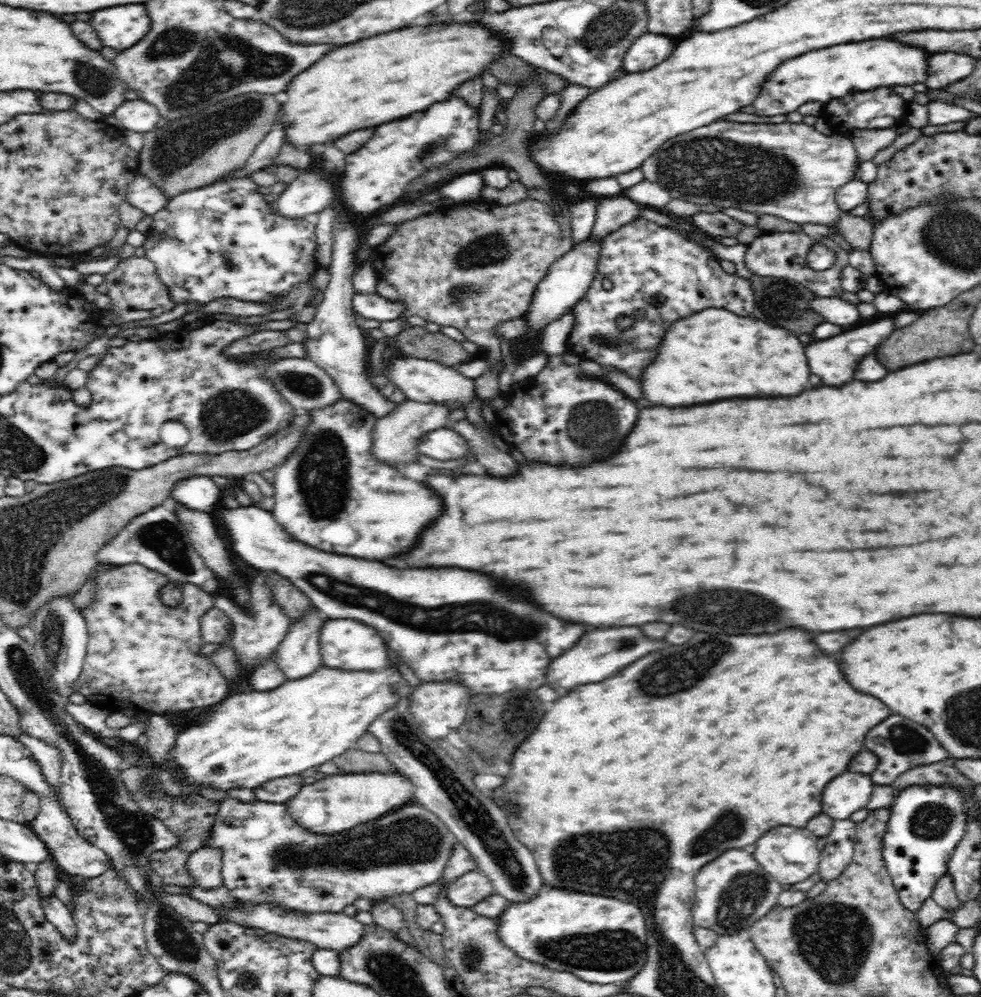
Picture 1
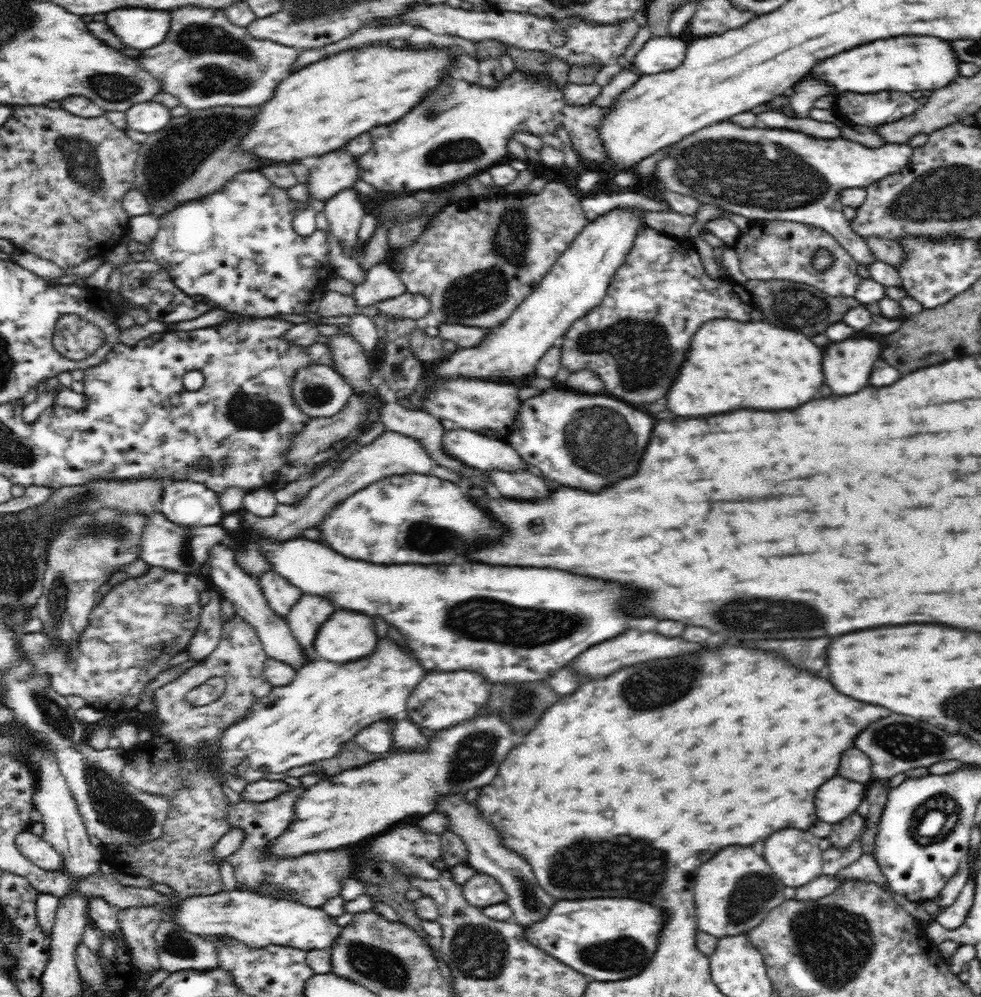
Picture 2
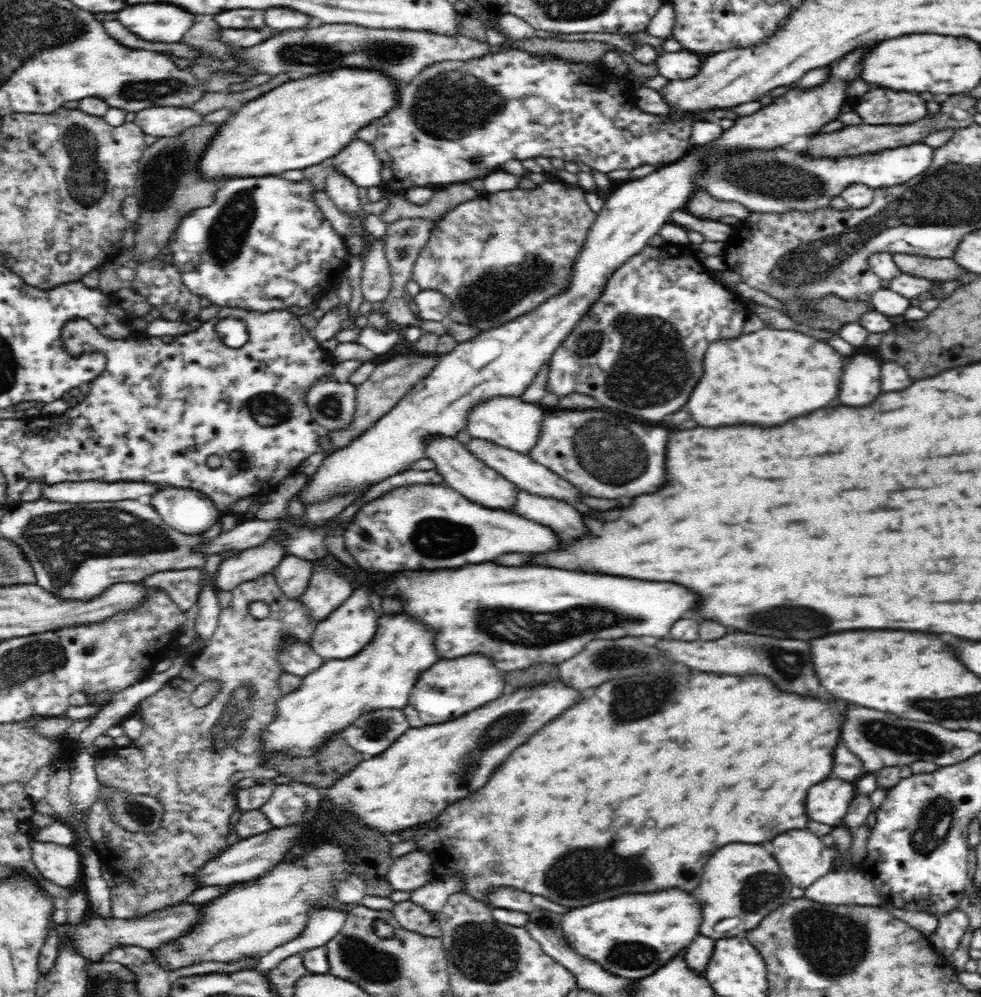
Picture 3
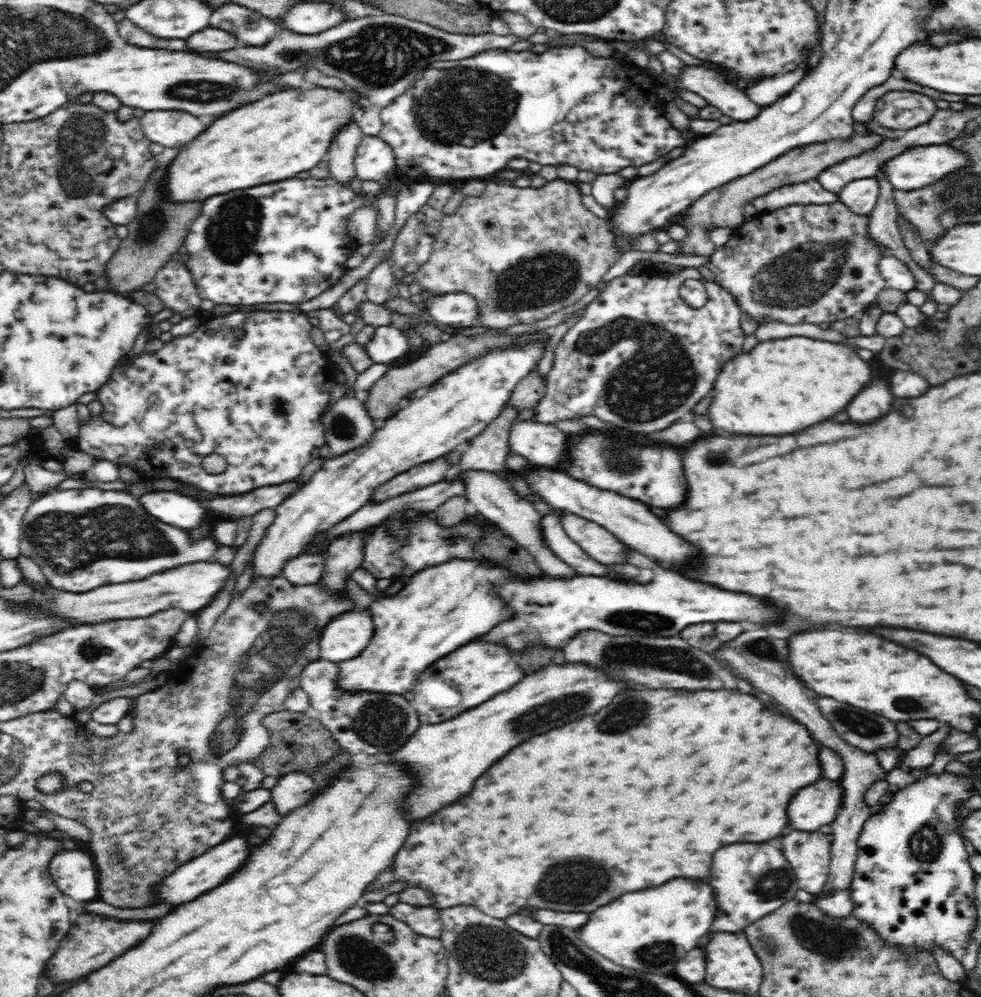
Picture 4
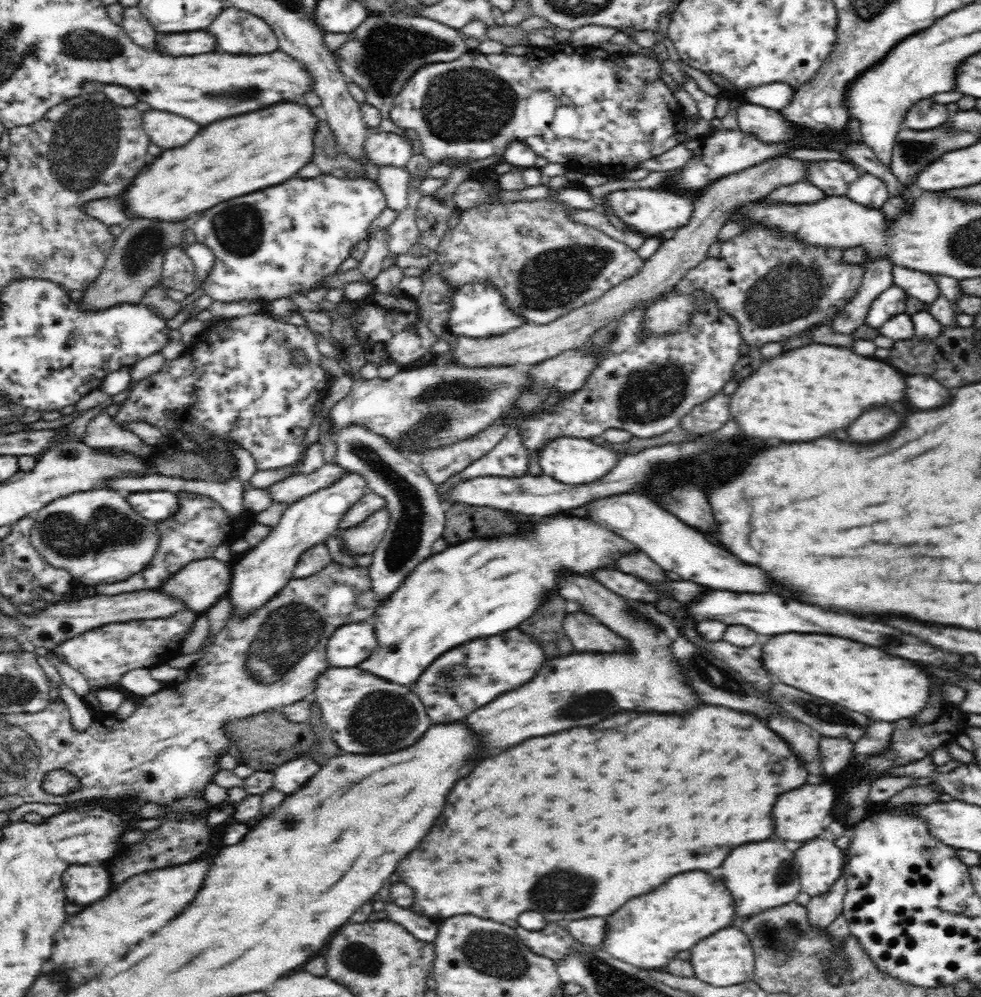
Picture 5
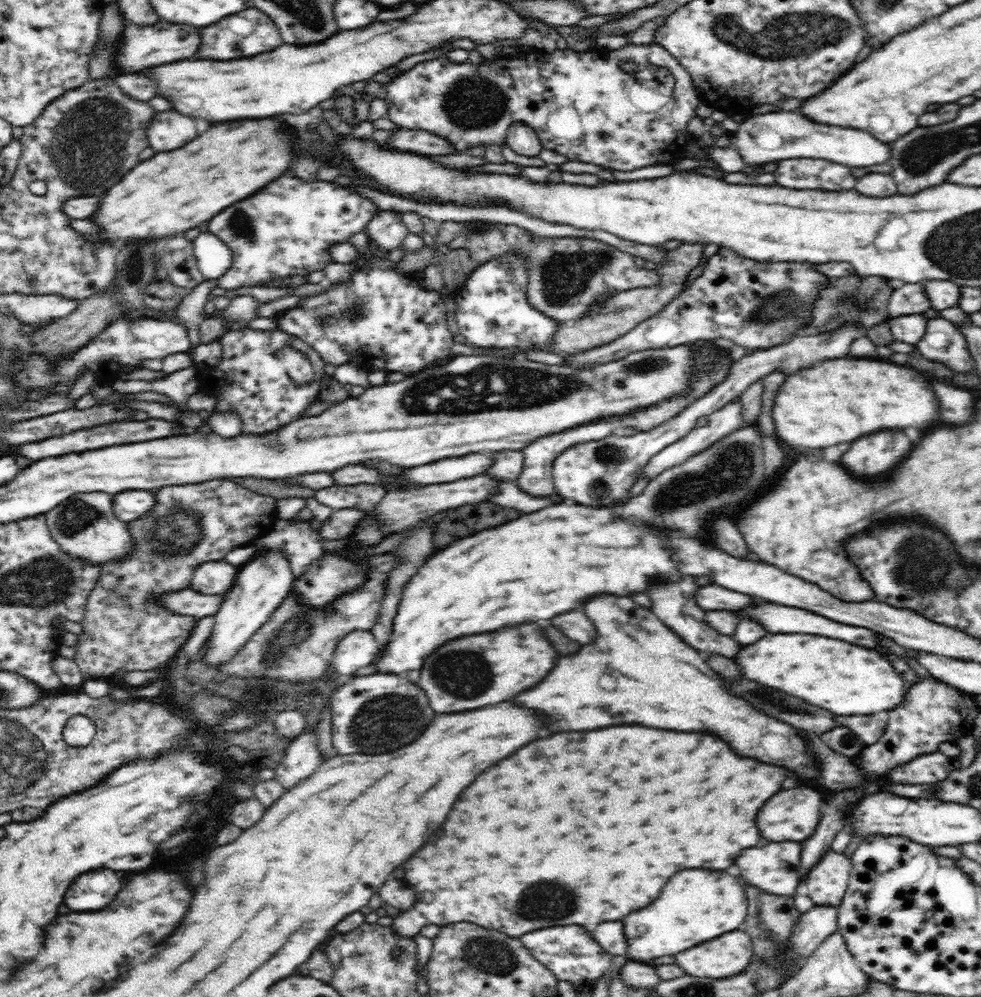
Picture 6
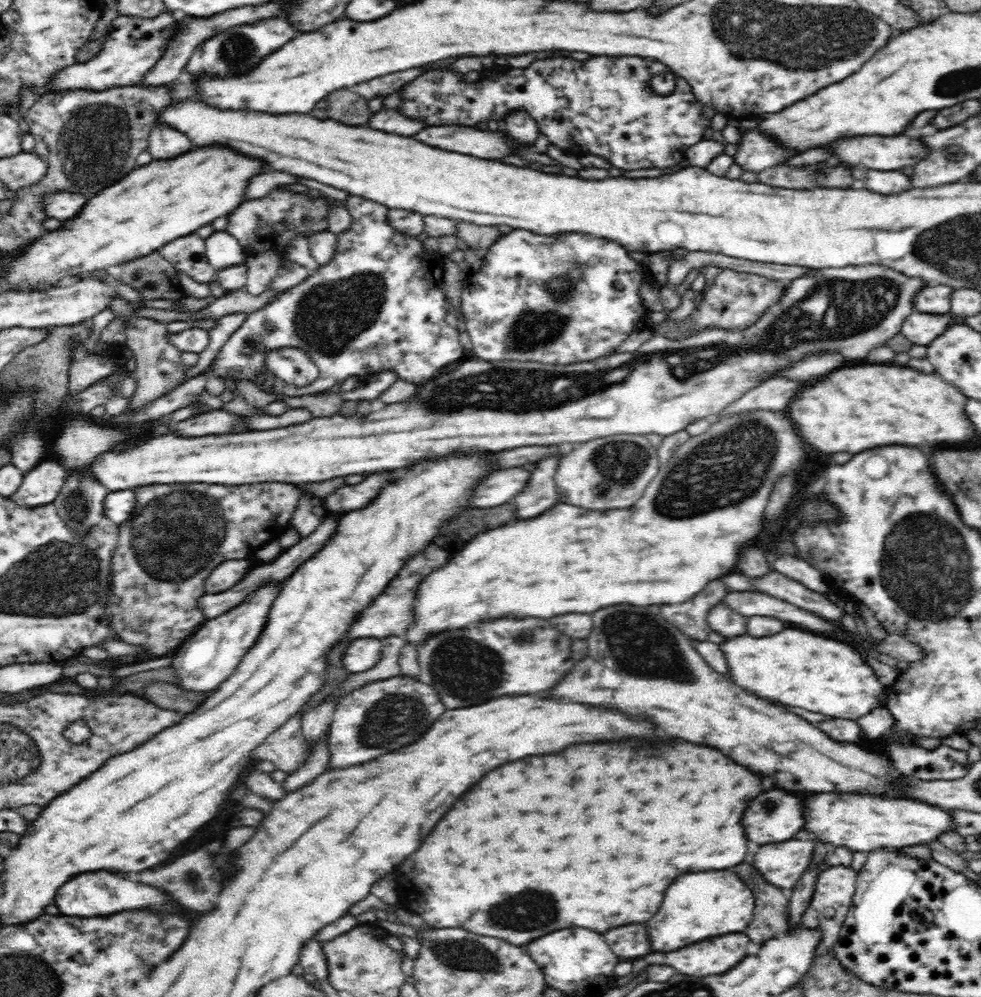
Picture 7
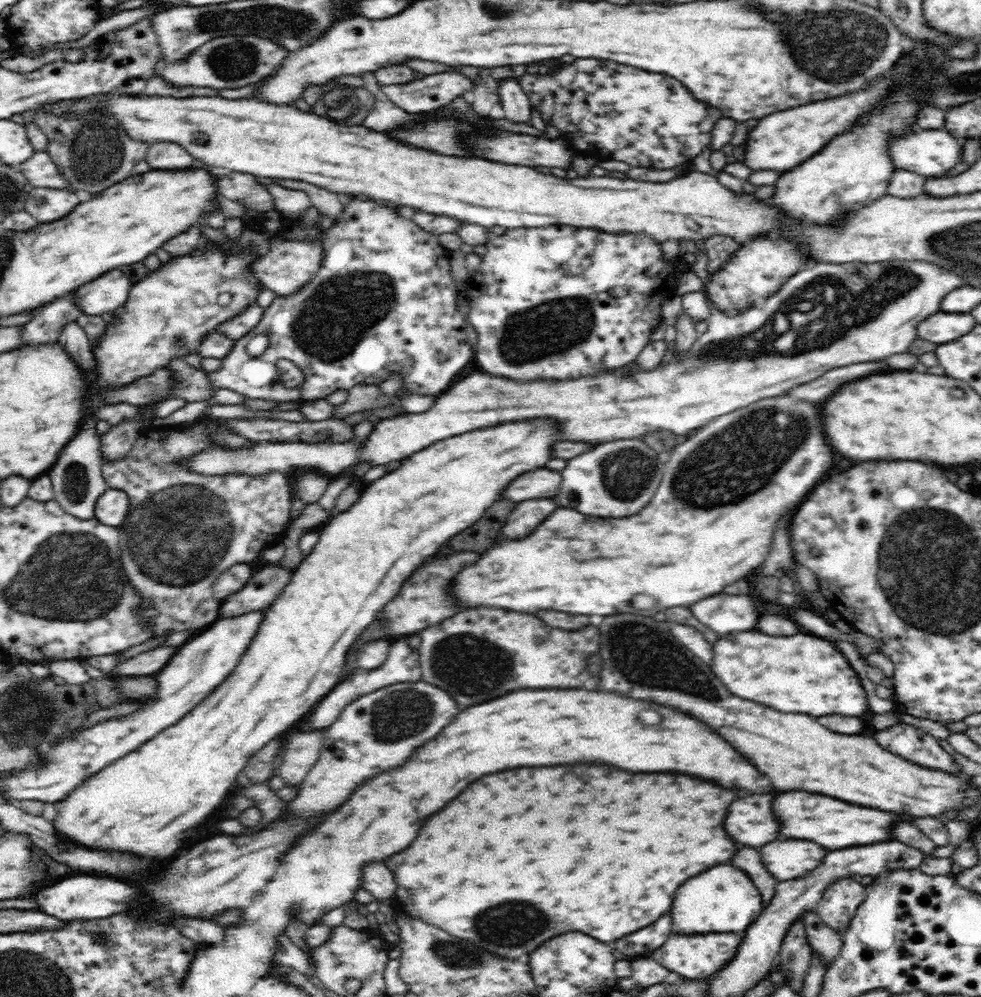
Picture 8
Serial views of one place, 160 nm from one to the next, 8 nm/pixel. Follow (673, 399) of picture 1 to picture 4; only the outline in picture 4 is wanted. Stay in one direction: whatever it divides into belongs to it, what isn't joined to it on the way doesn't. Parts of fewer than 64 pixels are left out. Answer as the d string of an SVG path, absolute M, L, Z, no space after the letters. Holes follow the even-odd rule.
M807 336L783 339L768 339L760 342L750 354L740 353L723 366L712 392L709 417L712 424L726 432L752 434L752 436L784 436L802 432L818 422L834 418L836 412L844 410L850 400L872 382L874 372L866 360L862 360L852 348Z

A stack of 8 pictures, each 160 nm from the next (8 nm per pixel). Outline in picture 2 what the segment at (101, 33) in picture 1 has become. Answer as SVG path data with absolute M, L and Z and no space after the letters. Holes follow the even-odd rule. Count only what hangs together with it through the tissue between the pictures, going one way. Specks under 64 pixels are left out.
M122 8L106 14L108 26L130 44L130 48L152 48L166 40L164 34L170 32L170 14L164 10L146 8Z

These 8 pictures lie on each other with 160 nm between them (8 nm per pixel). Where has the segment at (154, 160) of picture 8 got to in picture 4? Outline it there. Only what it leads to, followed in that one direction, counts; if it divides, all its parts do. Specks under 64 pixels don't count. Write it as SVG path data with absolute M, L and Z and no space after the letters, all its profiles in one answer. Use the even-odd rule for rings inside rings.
M146 111L139 119L146 138L168 148L190 142L204 132L200 118L184 111Z

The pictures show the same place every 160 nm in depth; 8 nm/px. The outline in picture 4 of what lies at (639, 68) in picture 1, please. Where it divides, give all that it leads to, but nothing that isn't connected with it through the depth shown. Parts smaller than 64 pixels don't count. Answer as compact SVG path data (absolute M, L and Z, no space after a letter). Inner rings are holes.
M686 66L677 76L683 86L699 94L708 104L717 106L733 121L752 120L763 109L762 106L754 104L737 85L729 82L723 73L702 67Z

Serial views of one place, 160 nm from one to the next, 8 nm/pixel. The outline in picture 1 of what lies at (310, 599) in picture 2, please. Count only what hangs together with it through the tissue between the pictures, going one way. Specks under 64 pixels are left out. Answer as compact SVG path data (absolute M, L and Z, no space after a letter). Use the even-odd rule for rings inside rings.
M310 606L300 618L291 622L286 638L274 651L278 667L288 680L313 674L323 665L319 649L319 634L326 617L316 606Z

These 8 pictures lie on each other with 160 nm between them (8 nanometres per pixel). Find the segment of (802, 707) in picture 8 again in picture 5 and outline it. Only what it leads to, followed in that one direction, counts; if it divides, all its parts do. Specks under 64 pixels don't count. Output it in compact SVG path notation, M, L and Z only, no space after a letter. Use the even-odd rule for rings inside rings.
M794 632L772 636L762 646L762 666L784 684L886 722L920 712L928 704L934 684L934 678L914 662L840 636L802 636Z

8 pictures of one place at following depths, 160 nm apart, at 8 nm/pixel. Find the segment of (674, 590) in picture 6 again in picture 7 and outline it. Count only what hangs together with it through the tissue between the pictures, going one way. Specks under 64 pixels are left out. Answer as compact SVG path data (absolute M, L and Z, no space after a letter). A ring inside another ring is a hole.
M714 580L714 584L706 586L706 592L700 592L694 600L688 600L686 604L660 606L660 614L690 638L722 644L726 638L710 630L706 622L706 614L712 608L712 604L716 606L728 592L730 590L724 586L724 582Z

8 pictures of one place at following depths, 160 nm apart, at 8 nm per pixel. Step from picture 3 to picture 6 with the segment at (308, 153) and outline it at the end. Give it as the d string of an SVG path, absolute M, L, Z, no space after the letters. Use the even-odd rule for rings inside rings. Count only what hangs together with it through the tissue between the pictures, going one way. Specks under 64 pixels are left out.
M276 118L266 120L234 120L224 122L218 126L212 126L208 132L204 132L200 138L192 140L184 148L178 148L174 152L162 152L156 154L150 160L140 162L136 168L132 168L116 186L112 186L104 198L96 213L88 218L98 227L98 232L85 236L88 241L102 246L108 243L115 248L126 246L132 240L154 241L162 243L166 238L177 236L191 228L200 226L202 222L210 222L212 216L220 214L224 208L232 206L238 200L244 200L270 184L274 178L282 176L294 154L292 152L292 140L286 132L280 132L280 122Z

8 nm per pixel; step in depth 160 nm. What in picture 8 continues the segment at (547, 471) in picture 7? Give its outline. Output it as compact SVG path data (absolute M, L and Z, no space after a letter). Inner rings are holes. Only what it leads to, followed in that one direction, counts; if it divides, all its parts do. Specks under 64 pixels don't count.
M552 499L523 500L517 503L514 510L508 515L506 524L502 526L500 538L506 540L518 540L528 536L534 528L538 528L554 510L558 504Z

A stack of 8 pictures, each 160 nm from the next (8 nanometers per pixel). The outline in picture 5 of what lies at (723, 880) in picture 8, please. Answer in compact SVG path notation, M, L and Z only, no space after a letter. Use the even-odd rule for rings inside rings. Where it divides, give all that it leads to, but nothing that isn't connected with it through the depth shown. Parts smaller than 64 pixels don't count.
M700 870L684 872L670 878L666 884L662 884L662 888L656 888L654 892L646 896L638 896L626 902L626 906L622 906L618 912L614 912L608 918L606 940L599 951L606 951L608 955L638 968L664 968L678 952L688 950L696 946L700 940L730 926L732 918L734 918L734 898L730 890L726 890L720 878L710 876L708 872L700 872Z

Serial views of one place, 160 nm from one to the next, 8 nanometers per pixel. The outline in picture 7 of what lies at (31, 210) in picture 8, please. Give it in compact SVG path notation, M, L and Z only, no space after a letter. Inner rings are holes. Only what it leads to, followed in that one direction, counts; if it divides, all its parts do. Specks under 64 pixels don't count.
M57 190L43 197L43 212L47 218L64 222L74 218L82 210L84 204L86 204L86 198L82 194Z

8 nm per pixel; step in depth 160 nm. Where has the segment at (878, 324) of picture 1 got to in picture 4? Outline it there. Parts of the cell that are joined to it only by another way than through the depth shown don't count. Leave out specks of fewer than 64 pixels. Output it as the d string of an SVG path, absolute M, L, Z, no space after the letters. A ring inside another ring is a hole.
M876 378L852 400L852 404L848 408L848 416L850 416L850 422L870 424L870 422L882 418L884 414L888 414L890 406L892 406L890 388L884 380Z

